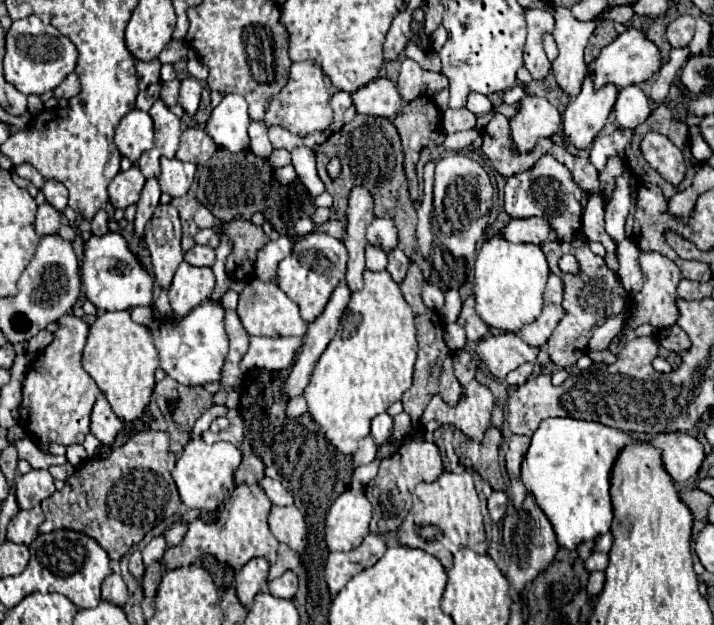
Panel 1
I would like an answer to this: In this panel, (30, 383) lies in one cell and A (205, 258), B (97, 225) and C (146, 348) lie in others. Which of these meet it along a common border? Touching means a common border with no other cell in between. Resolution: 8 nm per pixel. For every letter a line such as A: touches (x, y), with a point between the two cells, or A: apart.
A: apart
B: apart
C: touches (82, 364)

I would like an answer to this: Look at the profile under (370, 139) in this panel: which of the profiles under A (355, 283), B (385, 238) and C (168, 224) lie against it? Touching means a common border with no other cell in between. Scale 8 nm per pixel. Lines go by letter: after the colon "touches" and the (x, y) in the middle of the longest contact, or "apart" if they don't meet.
A: touches (370, 193)
B: touches (394, 225)
C: apart

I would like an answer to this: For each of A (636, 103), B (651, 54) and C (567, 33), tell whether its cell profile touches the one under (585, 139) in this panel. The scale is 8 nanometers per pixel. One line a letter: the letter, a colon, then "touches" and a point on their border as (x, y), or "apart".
A: touches (615, 99)
B: touches (604, 84)
C: touches (581, 86)

